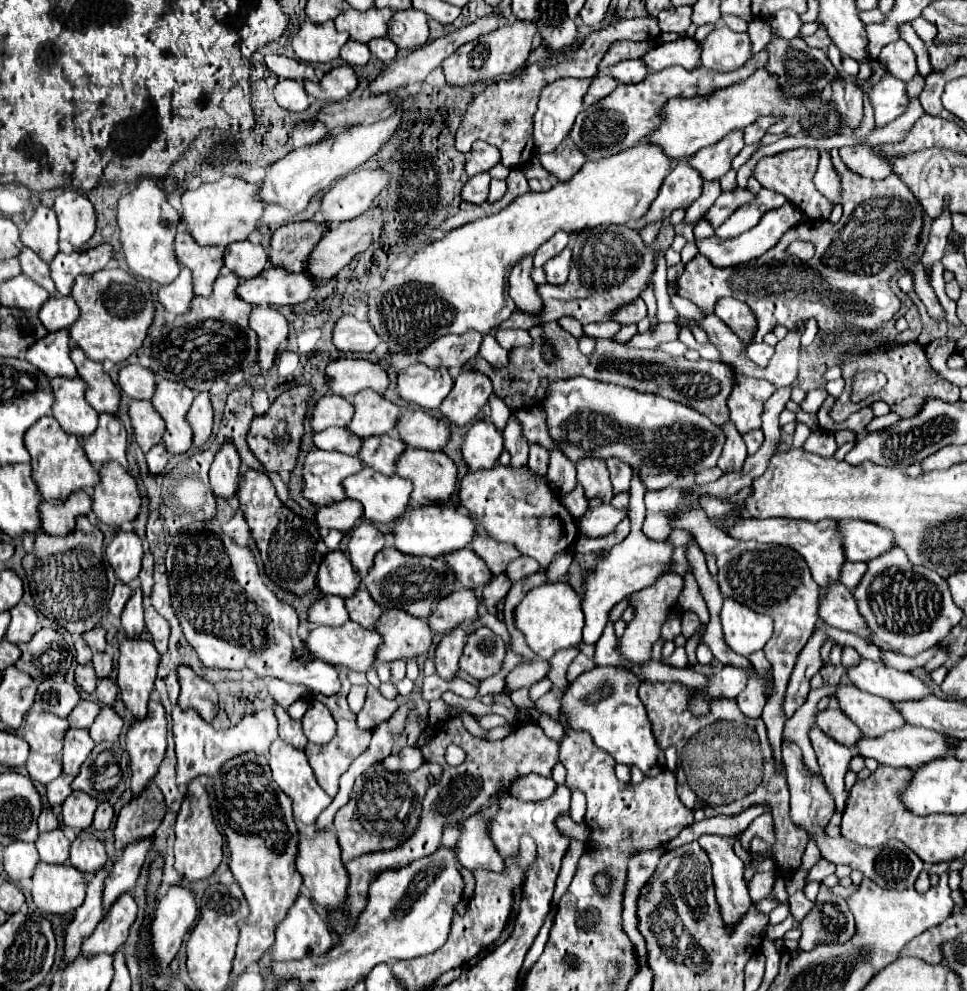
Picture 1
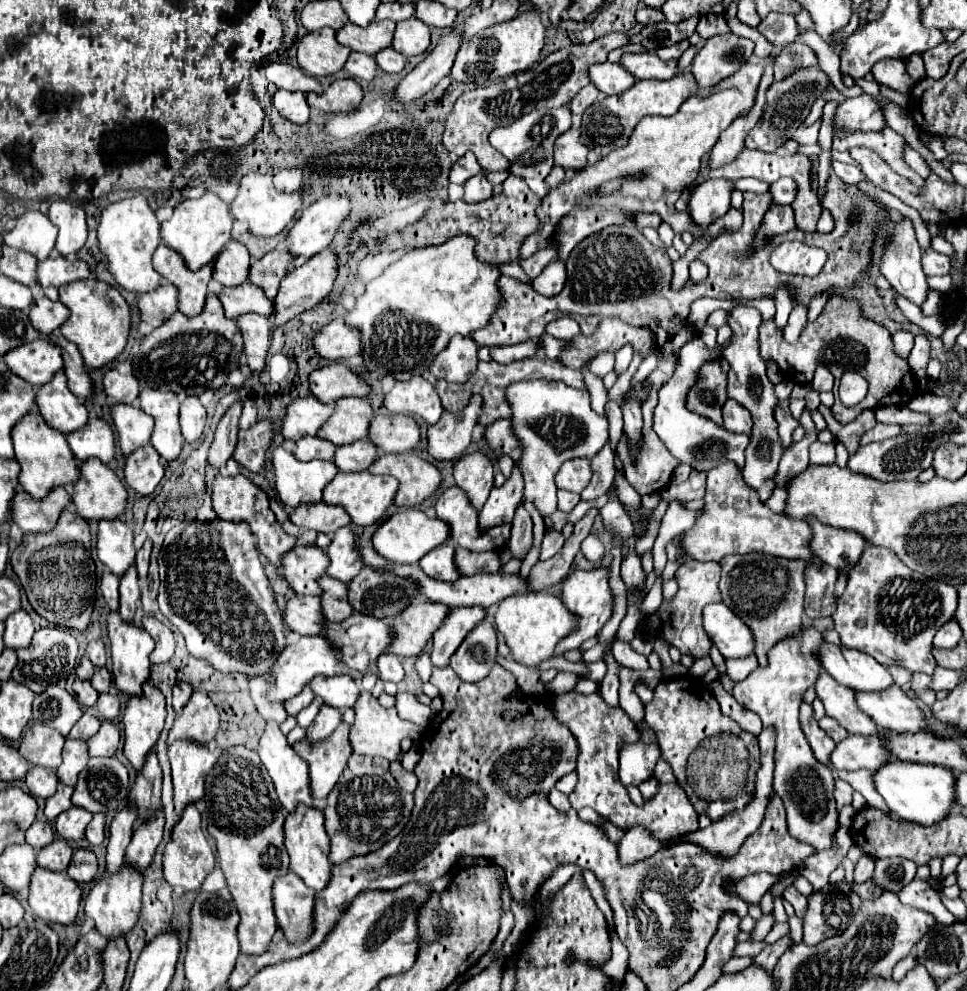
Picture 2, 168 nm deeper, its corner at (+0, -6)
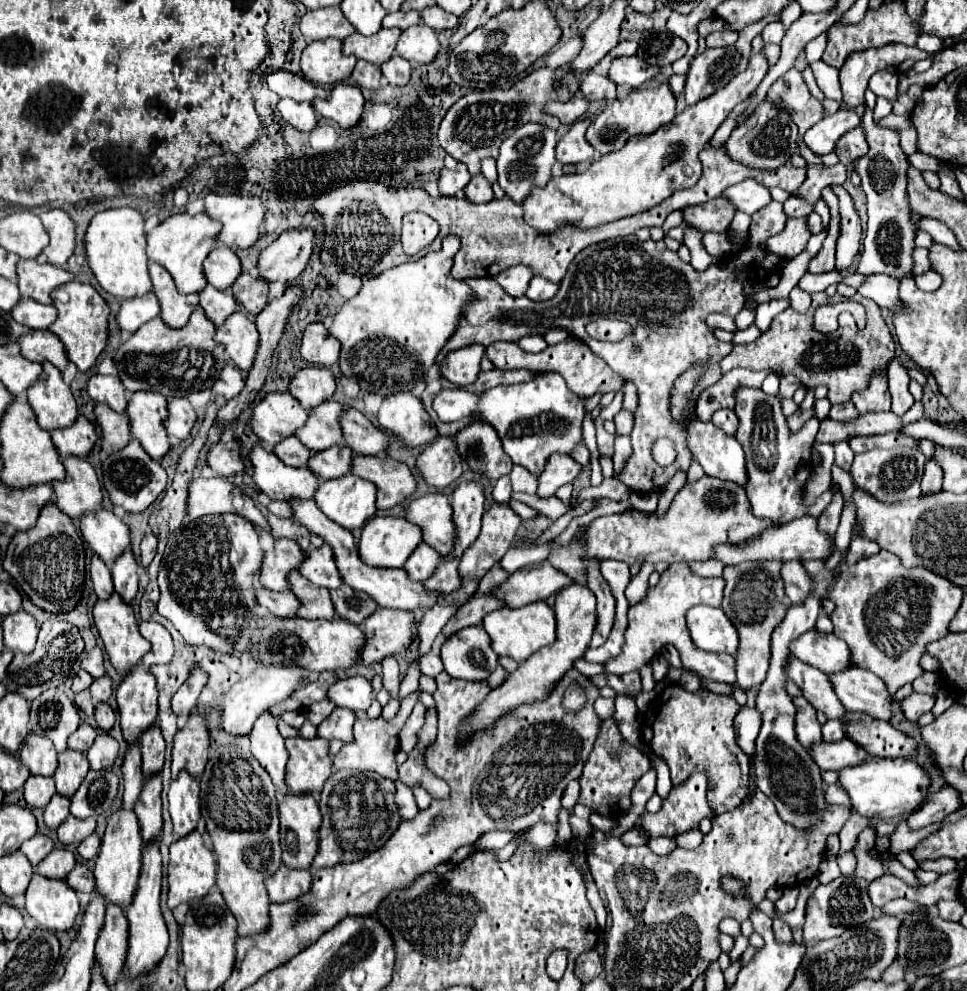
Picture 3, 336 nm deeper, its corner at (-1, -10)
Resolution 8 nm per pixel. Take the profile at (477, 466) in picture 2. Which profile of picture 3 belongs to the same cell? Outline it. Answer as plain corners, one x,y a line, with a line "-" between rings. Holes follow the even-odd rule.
462,482
452,494
452,508
454,508
454,524
458,530
458,546
454,546
454,554
446,558
462,556
464,550
478,538
480,522
484,514
484,486
482,482

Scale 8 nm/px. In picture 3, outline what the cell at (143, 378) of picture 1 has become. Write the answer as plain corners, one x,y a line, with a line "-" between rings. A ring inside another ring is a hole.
94,374
88,382
88,394
94,402
108,404
116,412
124,412
128,406
128,394
118,376

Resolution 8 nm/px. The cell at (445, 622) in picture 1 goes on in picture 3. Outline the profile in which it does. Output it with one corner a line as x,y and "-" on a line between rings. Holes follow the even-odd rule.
378,608
364,622
366,646
362,650
362,662
382,662
386,656
398,656
410,648
418,636
420,618
410,610

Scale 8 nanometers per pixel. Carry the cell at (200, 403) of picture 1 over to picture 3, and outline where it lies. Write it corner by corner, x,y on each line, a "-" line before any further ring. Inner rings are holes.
172,398
170,400
170,416
166,420
166,430
170,436
178,440
186,440
196,424
196,412
188,398

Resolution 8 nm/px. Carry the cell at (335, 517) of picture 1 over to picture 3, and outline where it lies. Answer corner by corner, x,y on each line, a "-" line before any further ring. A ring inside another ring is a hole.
270,502
268,504
268,510
280,518
288,518
288,520
294,520
294,512
290,510
292,506
288,502

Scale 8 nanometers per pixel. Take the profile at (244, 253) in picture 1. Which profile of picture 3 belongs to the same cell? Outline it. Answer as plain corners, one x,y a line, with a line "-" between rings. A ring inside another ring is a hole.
216,246
204,262
204,272
214,288
230,290
230,286
242,274
242,264
232,250

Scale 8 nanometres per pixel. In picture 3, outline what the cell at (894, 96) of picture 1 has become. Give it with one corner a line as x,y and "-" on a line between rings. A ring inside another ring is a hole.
840,108
836,114
814,124
804,134
804,142
812,152
828,154
828,152
836,150
838,138
842,138
846,132
854,130
856,126
860,126
860,116
854,110

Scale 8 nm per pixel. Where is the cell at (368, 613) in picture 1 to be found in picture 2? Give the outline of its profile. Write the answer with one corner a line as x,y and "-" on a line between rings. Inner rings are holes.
325,574
317,580
319,580
319,586
323,588
321,612
325,612
325,620
343,622
345,618
349,618
353,614
353,608
347,602
347,584
337,582

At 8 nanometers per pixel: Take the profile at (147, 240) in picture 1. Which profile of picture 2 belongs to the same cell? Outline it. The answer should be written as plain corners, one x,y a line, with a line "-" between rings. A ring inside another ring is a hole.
137,194
103,208
99,218
99,228
97,228
97,246
99,252
107,258
107,268
121,288
143,294
159,286
161,276
151,266
153,250
159,244
161,244
159,222
153,210
149,208
145,196

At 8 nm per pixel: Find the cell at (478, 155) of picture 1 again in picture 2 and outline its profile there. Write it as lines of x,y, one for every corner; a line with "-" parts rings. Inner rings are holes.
467,152
465,156
461,156
453,164
453,168
449,172
449,182
453,182
453,184
465,184
473,174
481,174
481,172
483,172
483,168
479,166
477,158
471,152

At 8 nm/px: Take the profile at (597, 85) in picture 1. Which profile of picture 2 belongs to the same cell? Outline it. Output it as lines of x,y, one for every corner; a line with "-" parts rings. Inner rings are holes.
593,84
585,86
583,90
579,90
577,96
571,98
571,102
569,102
571,114
583,114
597,100
597,96
599,96
599,90

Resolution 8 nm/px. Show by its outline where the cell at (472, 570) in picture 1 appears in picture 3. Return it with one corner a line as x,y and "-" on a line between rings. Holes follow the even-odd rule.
428,544
418,546
418,550
414,550
414,554
408,558
406,562
406,572
410,574
410,578
424,582
426,578
430,578
430,574
434,574
434,570
438,568
442,556

